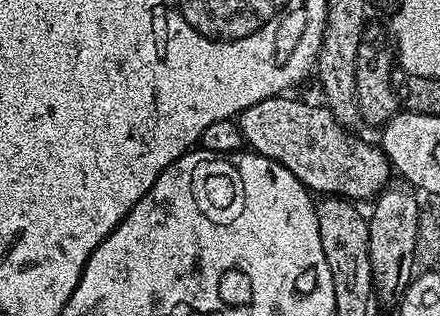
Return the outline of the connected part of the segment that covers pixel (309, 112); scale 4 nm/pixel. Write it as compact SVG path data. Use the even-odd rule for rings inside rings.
M288 94L271 96L262 102L254 102L254 106L240 113L238 117L240 133L243 134L244 143L251 151L260 156L269 156L274 162L286 166L286 170L290 170L294 178L301 180L305 188L316 194L319 192L339 194L353 202L361 202L360 200L368 199L371 201L389 187L394 169L384 155L383 148L379 146L371 148L366 141L355 140L352 137L353 133L347 128L342 128L327 107L319 103L307 104L304 100L291 100L290 97L291 95Z

